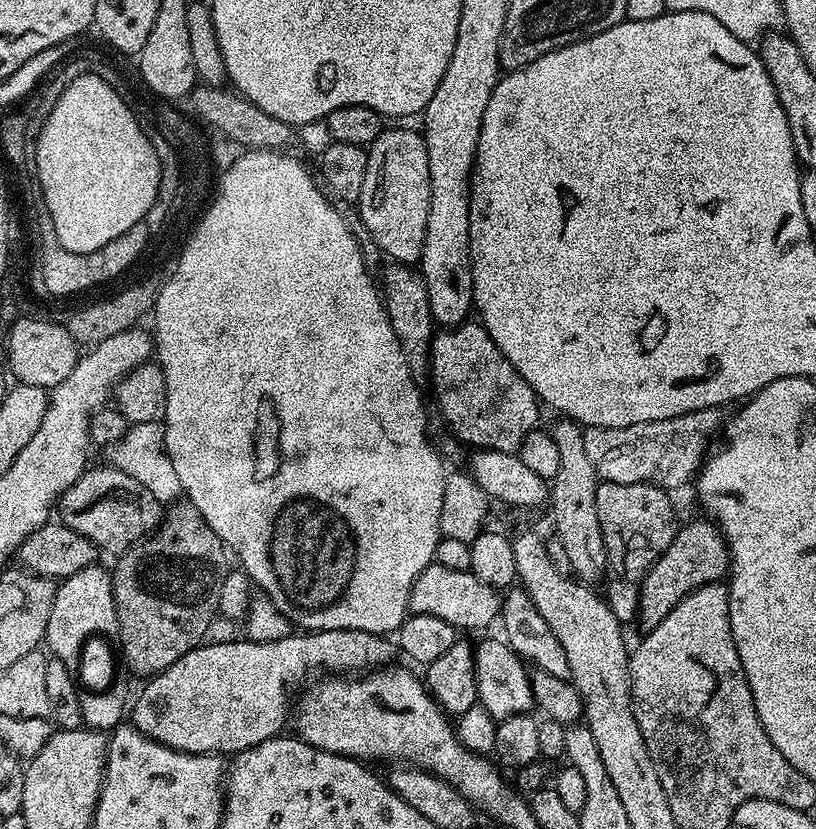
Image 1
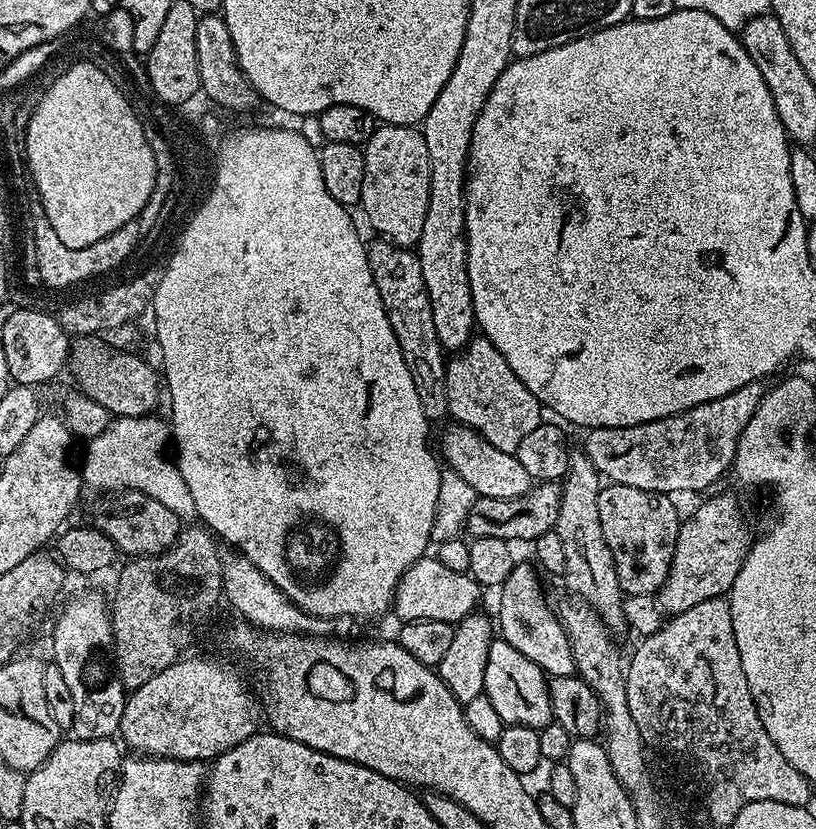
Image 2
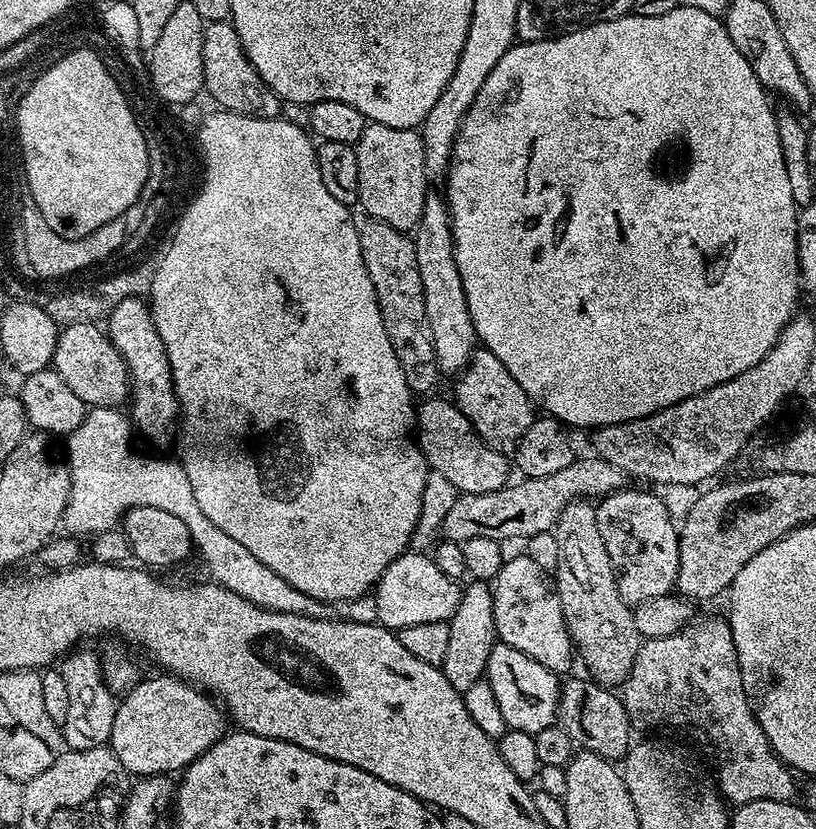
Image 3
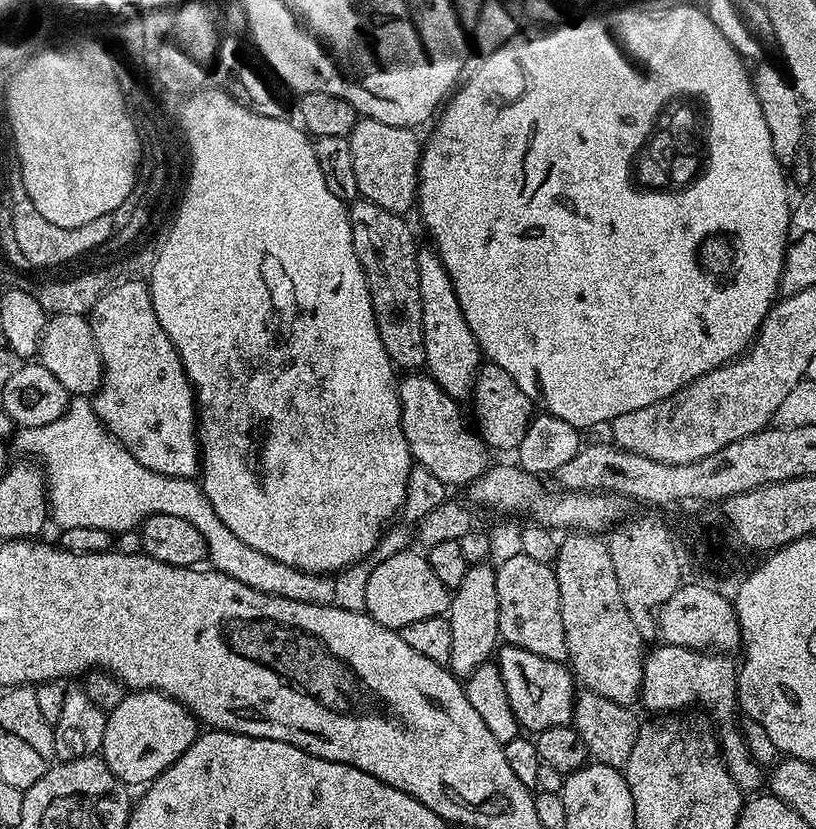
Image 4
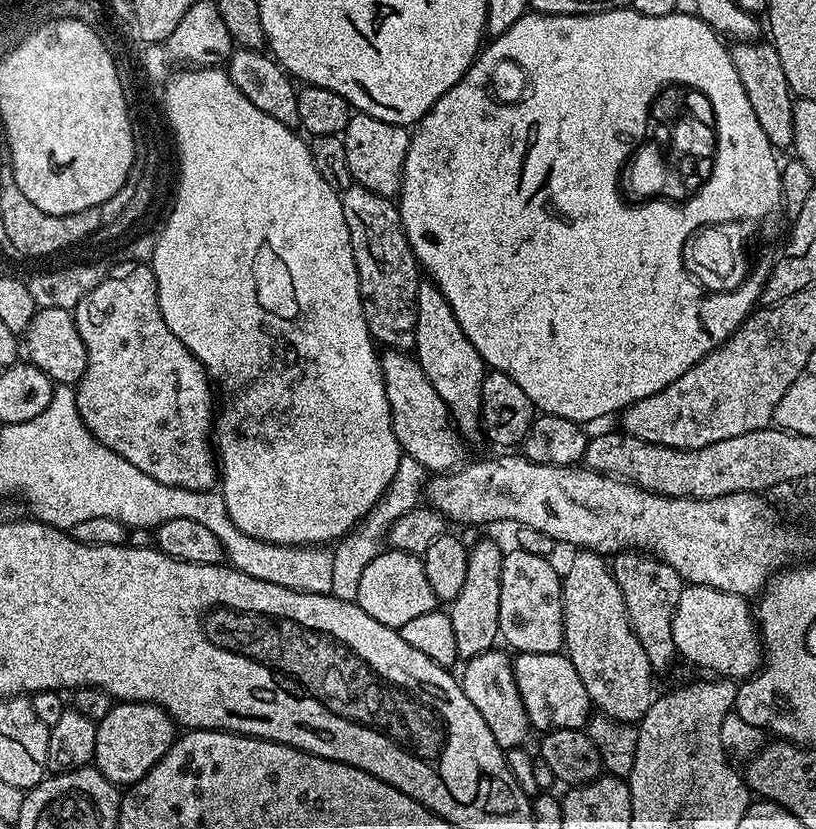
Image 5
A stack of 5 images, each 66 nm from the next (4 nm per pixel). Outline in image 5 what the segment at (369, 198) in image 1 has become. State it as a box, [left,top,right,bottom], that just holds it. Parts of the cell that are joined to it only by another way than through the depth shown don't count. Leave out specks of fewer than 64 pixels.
[342,114,410,197]

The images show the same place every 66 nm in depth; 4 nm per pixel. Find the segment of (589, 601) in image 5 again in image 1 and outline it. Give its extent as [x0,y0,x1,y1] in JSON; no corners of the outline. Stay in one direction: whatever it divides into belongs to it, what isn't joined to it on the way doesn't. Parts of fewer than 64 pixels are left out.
[550,418,609,585]

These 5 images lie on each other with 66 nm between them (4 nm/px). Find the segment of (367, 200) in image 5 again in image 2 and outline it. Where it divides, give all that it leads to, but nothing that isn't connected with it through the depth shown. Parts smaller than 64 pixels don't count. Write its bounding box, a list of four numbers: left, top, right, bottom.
[367,238,449,424]

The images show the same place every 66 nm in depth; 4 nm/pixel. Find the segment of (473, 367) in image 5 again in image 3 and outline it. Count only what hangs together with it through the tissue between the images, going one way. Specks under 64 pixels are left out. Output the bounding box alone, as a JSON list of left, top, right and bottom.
[414,191,478,374]

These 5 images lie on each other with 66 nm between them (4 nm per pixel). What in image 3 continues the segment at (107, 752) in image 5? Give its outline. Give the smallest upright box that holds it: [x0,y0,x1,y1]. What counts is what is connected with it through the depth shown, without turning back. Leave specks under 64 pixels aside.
[110,674,226,778]

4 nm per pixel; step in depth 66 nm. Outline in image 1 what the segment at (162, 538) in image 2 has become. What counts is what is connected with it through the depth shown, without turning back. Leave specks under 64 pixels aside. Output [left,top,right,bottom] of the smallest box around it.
[58,466,165,554]

